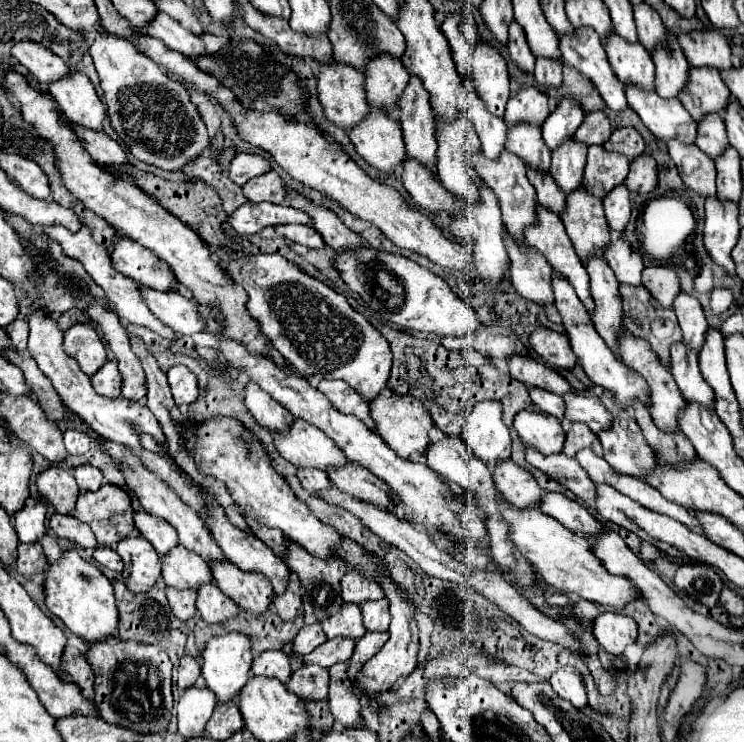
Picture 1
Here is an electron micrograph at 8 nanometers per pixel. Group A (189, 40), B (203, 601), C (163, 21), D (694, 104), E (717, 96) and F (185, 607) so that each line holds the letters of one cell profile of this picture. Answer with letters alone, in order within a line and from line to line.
A C
B
D E
F

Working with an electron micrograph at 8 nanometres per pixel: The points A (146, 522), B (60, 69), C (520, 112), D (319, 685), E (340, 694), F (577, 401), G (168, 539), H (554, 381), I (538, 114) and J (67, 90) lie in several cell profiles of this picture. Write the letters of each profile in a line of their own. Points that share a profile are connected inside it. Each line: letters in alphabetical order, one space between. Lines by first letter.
A G
B
C I
D
E
F
H
J

